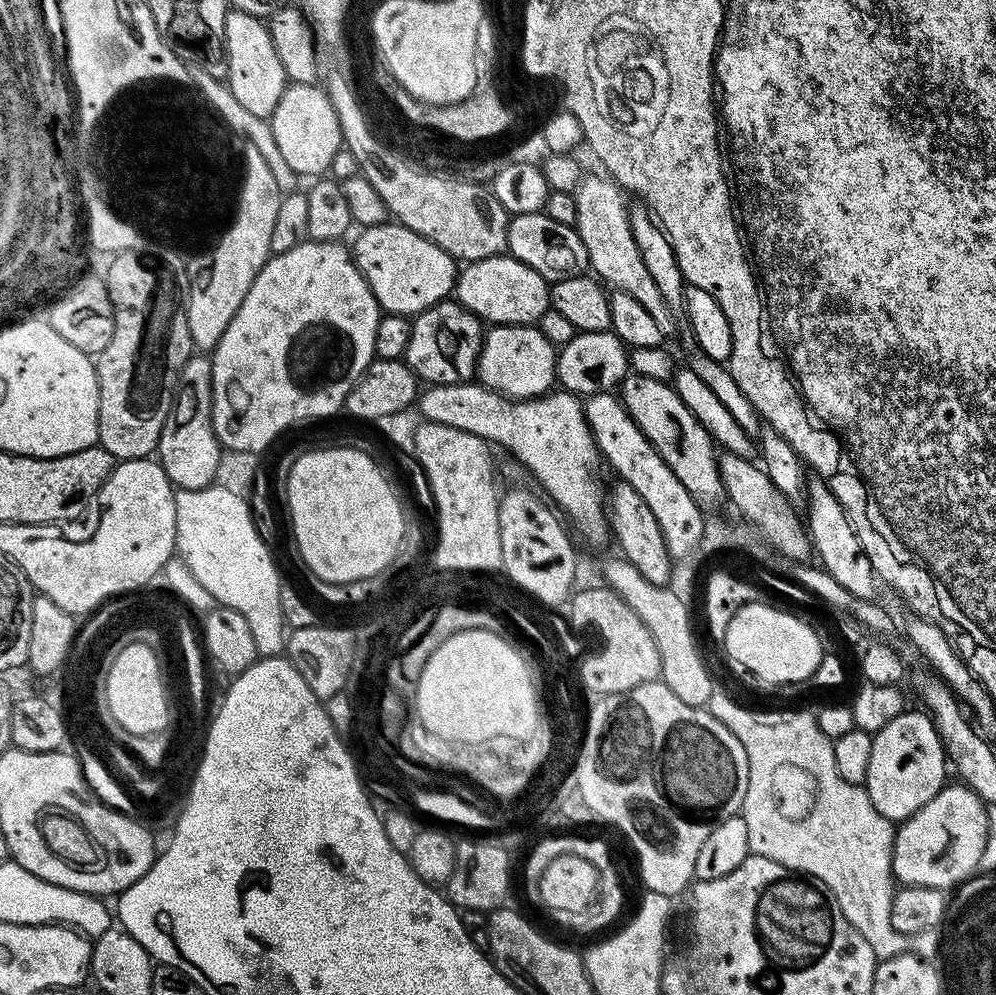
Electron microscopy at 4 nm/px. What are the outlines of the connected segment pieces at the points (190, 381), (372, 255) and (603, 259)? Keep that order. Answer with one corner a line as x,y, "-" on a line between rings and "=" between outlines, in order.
193,354
184,363
177,389
172,398
172,409
162,426
155,455
164,468
169,482
177,489
202,490
211,488
218,470
222,445
212,429
212,362
207,355
=
397,222
365,228
359,234
361,236
357,238
356,248
354,247
356,269
366,278
374,298
385,313
412,318
416,313
424,312
440,300
449,299
453,295
458,275
458,261
441,246
=
585,175
574,193
578,210
575,229
586,246
589,267
605,285
615,291
628,293
641,303
649,311
650,318
657,323
662,335
670,338
676,330
676,316
668,309
640,256
631,230
630,208
626,206
625,200
627,197
615,181
600,176

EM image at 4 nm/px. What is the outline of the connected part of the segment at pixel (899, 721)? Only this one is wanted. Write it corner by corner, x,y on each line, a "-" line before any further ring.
901,712
898,718
886,722
886,726
882,726
882,730
878,730
872,737
866,781
868,797
870,802
874,802
878,814
893,822
903,822
911,818
946,786
945,750
932,717
920,712

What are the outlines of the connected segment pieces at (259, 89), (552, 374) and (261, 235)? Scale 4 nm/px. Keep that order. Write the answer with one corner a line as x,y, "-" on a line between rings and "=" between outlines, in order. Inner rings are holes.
229,11
224,23
224,51
228,61
226,85
234,98
252,114
268,118
282,98
286,77
274,50
272,36
268,33
268,25
258,17
251,12
=
497,324
483,333
475,375
484,387
499,392
502,396
513,400
530,400
545,395
557,383
557,355
557,345
549,342
539,327
=
245,143
244,149
247,179
241,184
241,209
236,212
238,218
234,221
235,228
226,230
226,234
213,247
208,272
204,268
193,271
188,286
186,318
190,326
190,338
193,345
204,354
215,349
226,326
230,326
234,314
238,314
238,306
242,306
254,278
258,278
262,266
269,258
270,233
274,227
274,217
278,215
282,195
257,147

